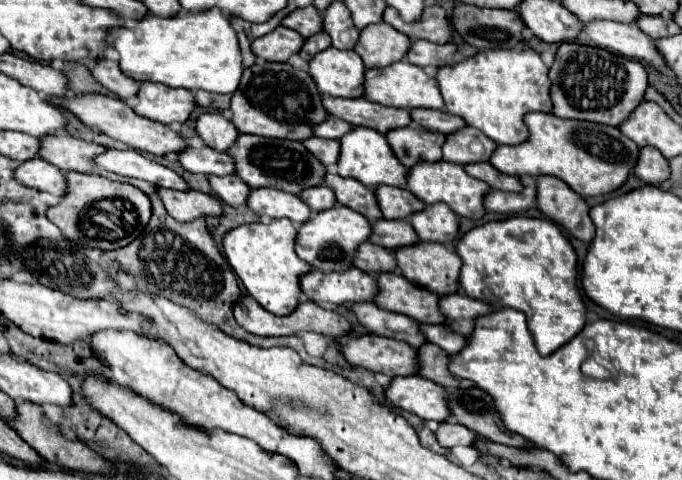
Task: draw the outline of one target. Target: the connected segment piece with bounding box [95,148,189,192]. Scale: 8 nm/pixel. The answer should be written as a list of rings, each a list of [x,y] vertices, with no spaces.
[[[111,148],[105,154],[97,156],[95,160],[97,160],[99,168],[121,174],[121,176],[127,176],[127,178],[147,180],[147,182],[151,182],[155,186],[169,188],[169,190],[179,190],[179,192],[189,190],[189,186],[185,184],[185,180],[177,172],[169,170],[167,166],[163,166],[159,162],[149,160],[147,156],[143,156],[137,150],[121,152],[121,150]]]

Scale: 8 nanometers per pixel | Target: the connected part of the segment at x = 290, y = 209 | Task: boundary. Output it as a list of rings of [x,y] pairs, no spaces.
[[[255,188],[249,194],[247,208],[257,212],[259,216],[269,218],[289,218],[297,226],[305,224],[305,220],[311,218],[311,208],[295,194],[281,192],[275,188]]]

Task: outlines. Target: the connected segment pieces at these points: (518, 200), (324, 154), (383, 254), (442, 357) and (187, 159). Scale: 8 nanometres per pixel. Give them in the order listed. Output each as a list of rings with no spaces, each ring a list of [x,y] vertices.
[[[531,176],[521,178],[523,192],[501,192],[501,190],[491,190],[485,196],[485,210],[489,212],[499,212],[499,214],[513,214],[513,212],[523,212],[533,206],[537,200],[537,186],[533,184]]]
[[[313,136],[313,138],[307,138],[303,144],[325,166],[331,166],[331,164],[335,164],[339,160],[339,150],[341,150],[341,142],[339,140],[327,140],[327,138]]]
[[[363,242],[355,254],[353,264],[367,272],[367,274],[381,274],[381,272],[395,272],[397,260],[393,260],[393,252],[387,252],[385,248],[379,248],[371,242]]]
[[[427,342],[419,348],[419,360],[421,360],[419,374],[423,378],[429,378],[443,388],[459,388],[461,386],[461,380],[449,372],[451,358],[443,348],[437,348],[435,344]]]
[[[187,148],[181,152],[181,156],[177,154],[179,162],[183,164],[185,170],[189,172],[197,172],[197,174],[205,174],[205,176],[227,176],[227,174],[235,174],[235,162],[229,154],[225,152],[217,152],[213,148]]]

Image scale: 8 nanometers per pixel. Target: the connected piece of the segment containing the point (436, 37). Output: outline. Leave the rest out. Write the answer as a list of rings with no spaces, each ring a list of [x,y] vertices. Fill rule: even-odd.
[[[437,4],[425,8],[421,22],[411,22],[411,24],[403,22],[401,16],[397,16],[395,8],[387,8],[385,14],[383,14],[383,20],[387,24],[391,24],[395,30],[411,36],[413,40],[429,40],[429,42],[435,42],[435,44],[451,42],[453,32],[451,32],[447,12]]]

